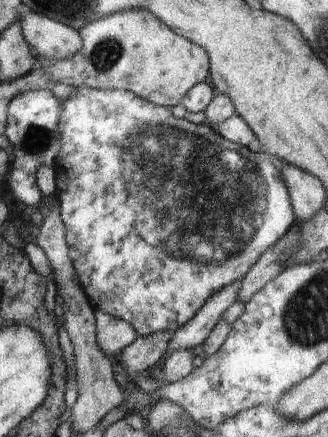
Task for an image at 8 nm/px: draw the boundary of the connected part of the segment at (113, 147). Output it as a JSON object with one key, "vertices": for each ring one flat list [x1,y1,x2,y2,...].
{"vertices":[[76,87,76,89,71,98,61,101,61,116,59,116,59,124,57,124,61,150,59,150,57,158,53,160,52,168,57,182,55,195,60,204,69,256,78,282,94,311,99,309,105,314,125,320,127,324,133,326,133,330,137,332,138,336,147,336,155,334,155,332,165,332,165,330,173,332,187,324,213,294,221,291,221,288,228,287,232,282,241,280,249,272,249,268,259,260,261,254,275,244,297,222,289,198,289,188,281,177,281,170,276,165,273,166,273,158,265,160,265,154,254,153,248,147,225,140,207,122,193,124,182,117,177,117,172,109,147,102,126,90,101,90,85,87]]}

